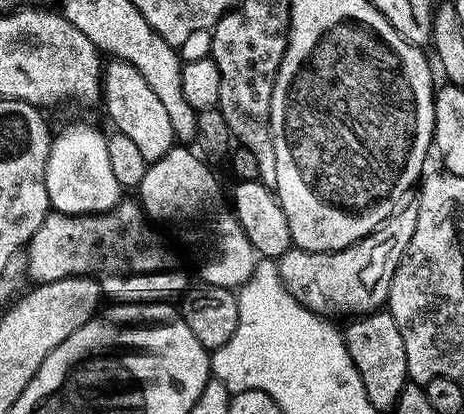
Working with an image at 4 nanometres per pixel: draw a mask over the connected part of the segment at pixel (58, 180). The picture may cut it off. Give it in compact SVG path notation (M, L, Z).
M83 123L65 128L60 135L58 132L51 140L49 161L45 165L45 189L49 189L51 211L60 211L62 215L103 215L112 211L124 198L125 191L117 177L113 177L113 169L109 165L107 135Z

